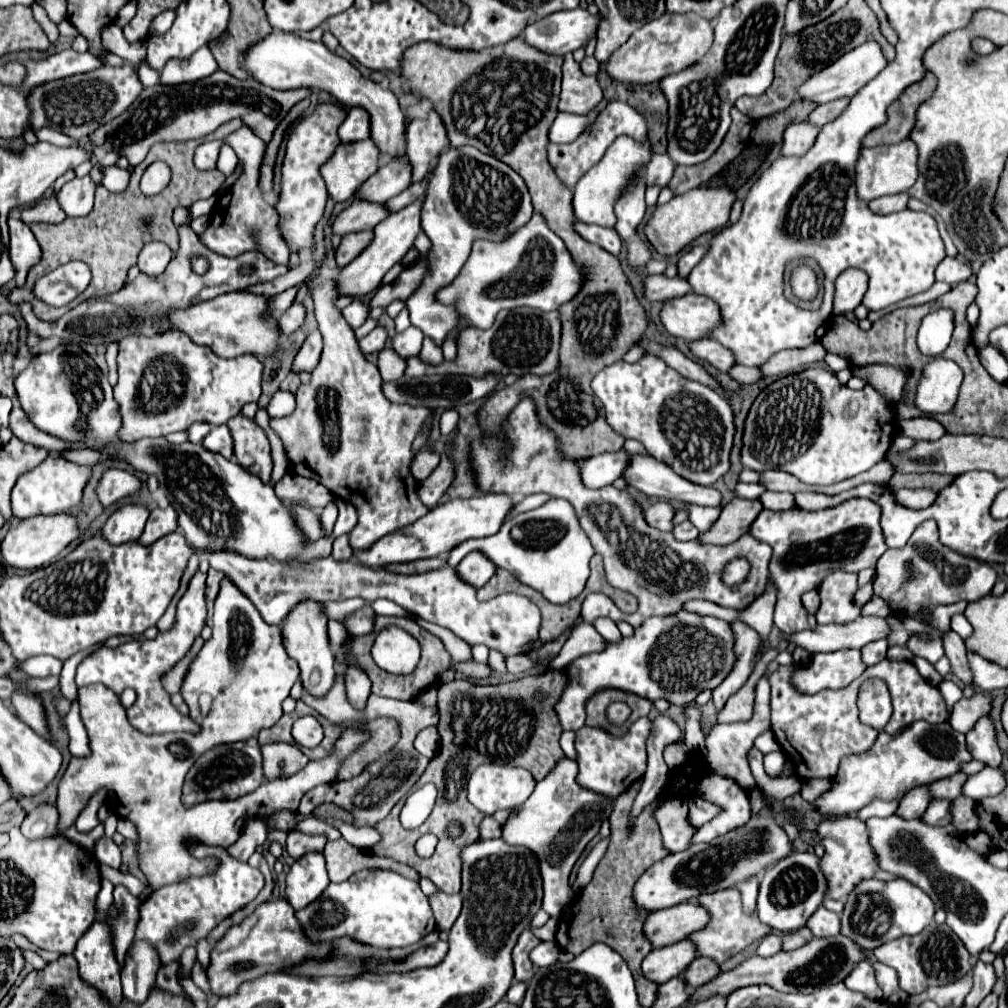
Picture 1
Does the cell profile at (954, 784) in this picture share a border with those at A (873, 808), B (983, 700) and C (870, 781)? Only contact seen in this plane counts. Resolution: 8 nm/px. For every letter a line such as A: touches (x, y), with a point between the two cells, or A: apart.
A: apart
B: apart
C: touches (945, 776)

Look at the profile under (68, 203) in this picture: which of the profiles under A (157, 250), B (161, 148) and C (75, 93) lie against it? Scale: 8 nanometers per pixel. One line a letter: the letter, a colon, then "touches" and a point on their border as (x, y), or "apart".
A: apart
B: touches (89, 211)
C: apart

